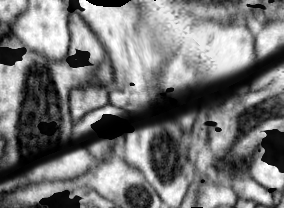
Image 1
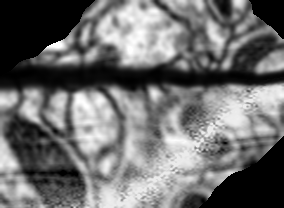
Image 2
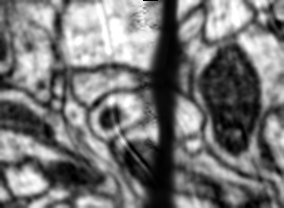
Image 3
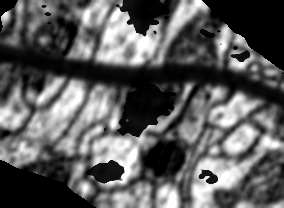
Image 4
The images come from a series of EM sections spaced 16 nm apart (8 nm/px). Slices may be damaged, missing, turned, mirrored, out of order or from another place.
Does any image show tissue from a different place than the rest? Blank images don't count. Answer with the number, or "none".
4

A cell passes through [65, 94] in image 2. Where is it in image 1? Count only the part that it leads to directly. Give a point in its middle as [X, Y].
[92, 98]

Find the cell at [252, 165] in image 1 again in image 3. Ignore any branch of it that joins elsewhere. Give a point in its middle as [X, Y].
[25, 180]

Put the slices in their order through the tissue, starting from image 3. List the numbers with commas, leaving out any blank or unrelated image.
3, 1, 2

